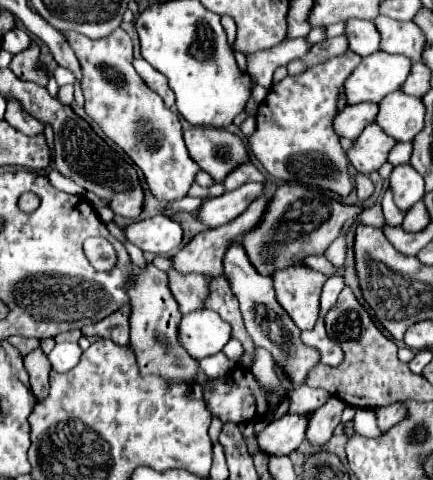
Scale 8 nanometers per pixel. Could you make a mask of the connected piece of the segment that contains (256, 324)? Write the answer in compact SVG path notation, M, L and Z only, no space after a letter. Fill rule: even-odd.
M232 241L232 245L228 245L228 249L226 249L224 275L228 277L228 283L232 285L232 293L236 295L236 299L240 303L242 319L244 319L244 325L246 325L248 335L252 337L254 345L268 349L272 353L272 357L276 359L276 363L288 371L288 377L292 379L292 383L296 387L304 385L304 379L306 379L308 371L314 365L318 365L320 355L316 353L316 349L310 349L310 347L302 345L300 329L294 325L294 321L284 313L284 309L276 301L276 293L272 289L272 279L262 277L252 267L252 263L248 261L244 249L236 241Z

